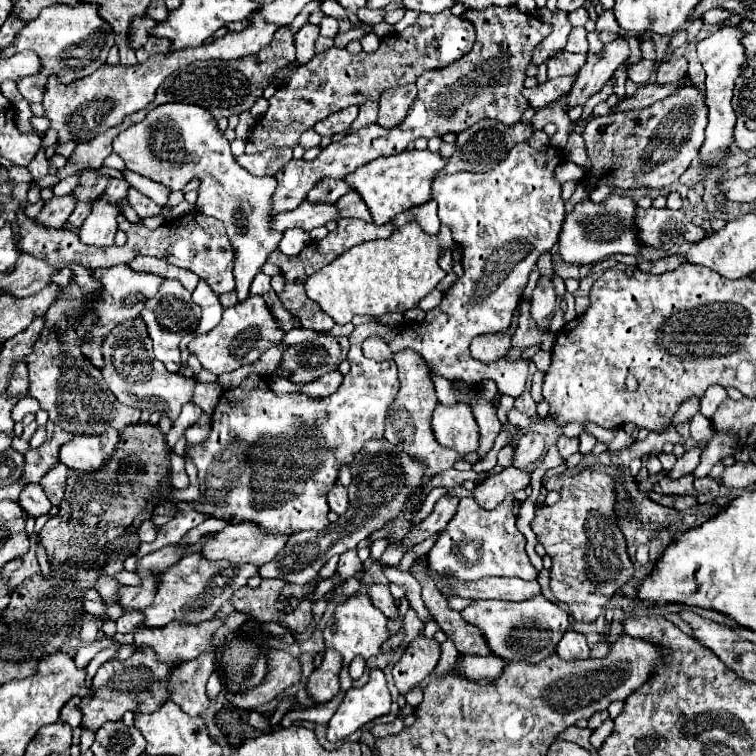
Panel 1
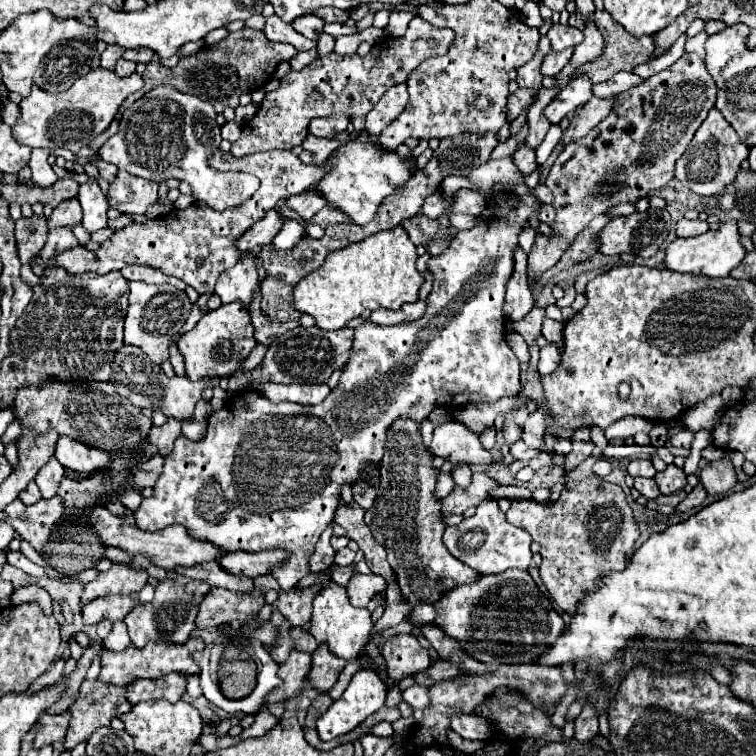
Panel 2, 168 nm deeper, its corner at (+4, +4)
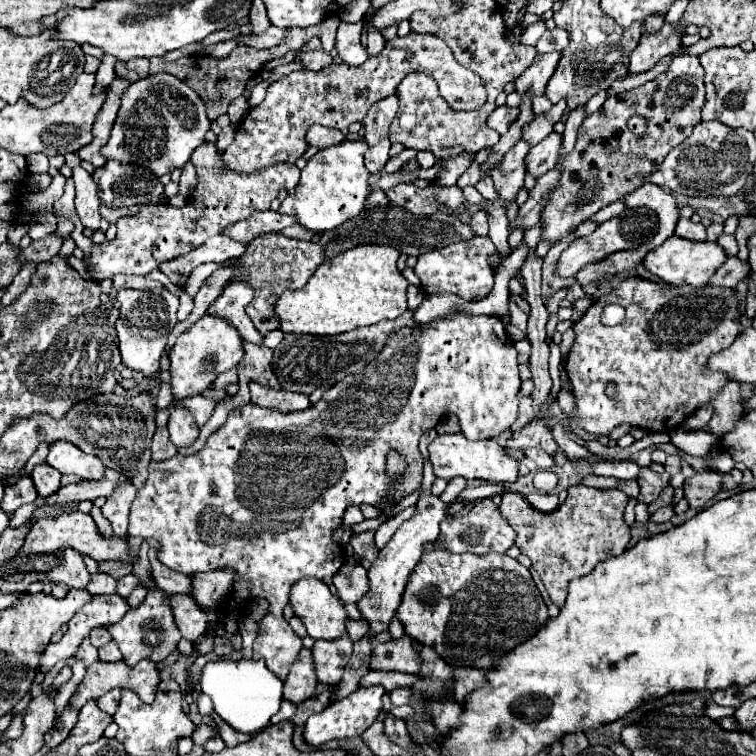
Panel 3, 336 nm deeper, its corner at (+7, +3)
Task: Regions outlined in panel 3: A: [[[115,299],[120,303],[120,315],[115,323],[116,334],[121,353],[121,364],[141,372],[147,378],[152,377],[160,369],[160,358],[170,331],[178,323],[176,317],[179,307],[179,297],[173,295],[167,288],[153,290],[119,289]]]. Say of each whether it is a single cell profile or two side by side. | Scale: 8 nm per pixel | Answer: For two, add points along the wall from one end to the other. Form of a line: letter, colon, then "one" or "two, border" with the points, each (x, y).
A: one

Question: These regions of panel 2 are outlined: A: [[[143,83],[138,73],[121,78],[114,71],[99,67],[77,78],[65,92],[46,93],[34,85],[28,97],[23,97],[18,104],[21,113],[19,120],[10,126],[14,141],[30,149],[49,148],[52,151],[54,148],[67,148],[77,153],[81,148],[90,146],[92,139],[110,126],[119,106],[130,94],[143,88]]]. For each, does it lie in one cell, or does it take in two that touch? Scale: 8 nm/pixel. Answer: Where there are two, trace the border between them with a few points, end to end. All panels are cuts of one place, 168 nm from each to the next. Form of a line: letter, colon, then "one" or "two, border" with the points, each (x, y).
A: one

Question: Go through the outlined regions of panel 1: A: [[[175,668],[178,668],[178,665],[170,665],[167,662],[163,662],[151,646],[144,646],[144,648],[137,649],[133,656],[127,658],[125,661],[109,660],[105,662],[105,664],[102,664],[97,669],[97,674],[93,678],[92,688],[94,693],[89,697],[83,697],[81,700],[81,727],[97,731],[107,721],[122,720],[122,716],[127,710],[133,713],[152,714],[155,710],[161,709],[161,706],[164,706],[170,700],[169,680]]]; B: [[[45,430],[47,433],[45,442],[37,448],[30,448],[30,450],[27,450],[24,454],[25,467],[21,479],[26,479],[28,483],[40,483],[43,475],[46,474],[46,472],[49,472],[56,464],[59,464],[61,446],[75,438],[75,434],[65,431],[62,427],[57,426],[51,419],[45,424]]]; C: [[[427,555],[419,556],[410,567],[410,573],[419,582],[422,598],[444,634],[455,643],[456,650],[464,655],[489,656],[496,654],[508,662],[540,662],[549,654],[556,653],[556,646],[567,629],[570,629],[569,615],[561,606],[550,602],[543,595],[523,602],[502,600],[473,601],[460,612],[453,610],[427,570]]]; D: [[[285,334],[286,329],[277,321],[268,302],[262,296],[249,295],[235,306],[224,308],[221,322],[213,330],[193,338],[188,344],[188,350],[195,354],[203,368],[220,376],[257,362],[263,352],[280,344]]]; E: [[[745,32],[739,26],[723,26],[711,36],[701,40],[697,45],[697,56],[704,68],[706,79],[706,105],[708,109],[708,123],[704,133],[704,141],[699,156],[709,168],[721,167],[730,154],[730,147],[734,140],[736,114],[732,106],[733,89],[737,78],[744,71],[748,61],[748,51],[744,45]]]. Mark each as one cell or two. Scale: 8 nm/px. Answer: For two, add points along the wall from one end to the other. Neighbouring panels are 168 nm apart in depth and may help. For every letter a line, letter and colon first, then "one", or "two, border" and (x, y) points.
A: one
B: one
C: two, border (460, 612), (460, 615), (466, 621), (473, 623), (480, 629), (492, 652)
D: one
E: one

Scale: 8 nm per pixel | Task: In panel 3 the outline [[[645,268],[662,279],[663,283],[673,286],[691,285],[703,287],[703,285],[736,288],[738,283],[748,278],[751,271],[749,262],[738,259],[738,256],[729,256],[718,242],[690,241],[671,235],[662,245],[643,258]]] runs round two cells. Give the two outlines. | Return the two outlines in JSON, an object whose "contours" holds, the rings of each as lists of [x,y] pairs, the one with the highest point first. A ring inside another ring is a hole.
{"contours":[[[[671,235],[662,245],[658,245],[647,253],[643,258],[643,264],[649,272],[657,275],[665,284],[703,287],[709,283],[715,271],[728,260],[728,256],[718,242],[690,241],[690,239],[684,239],[678,235]]],[[[728,256],[728,260],[717,269],[707,285],[736,288],[738,283],[748,278],[751,271],[749,262]]]]}

